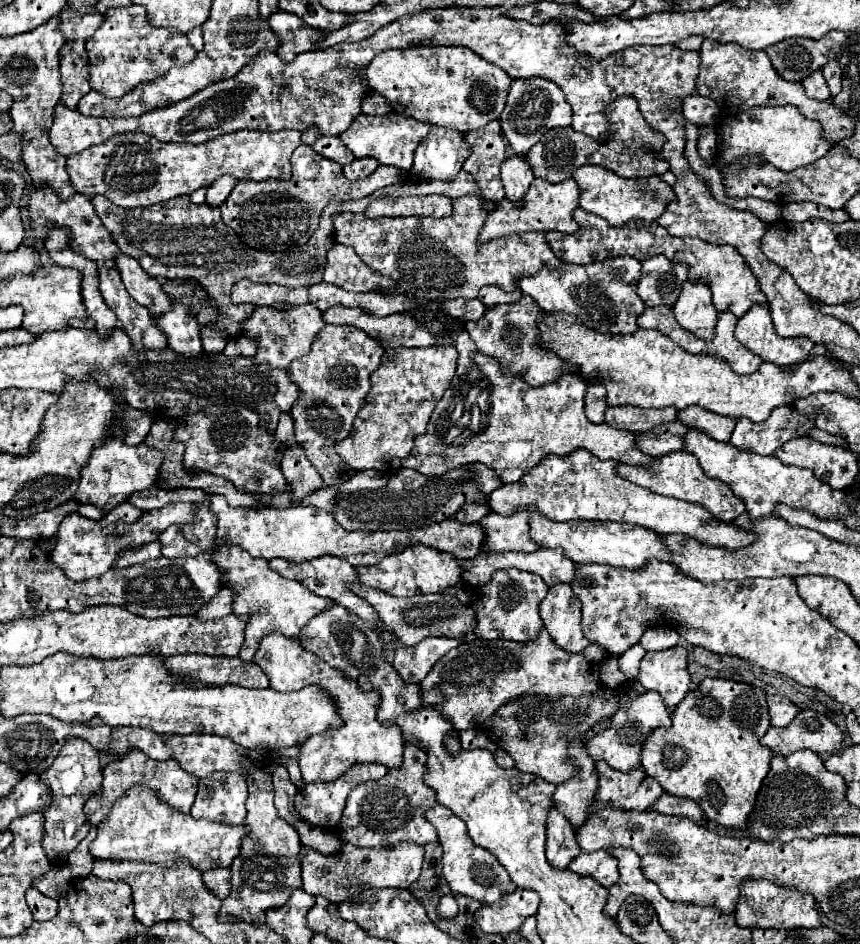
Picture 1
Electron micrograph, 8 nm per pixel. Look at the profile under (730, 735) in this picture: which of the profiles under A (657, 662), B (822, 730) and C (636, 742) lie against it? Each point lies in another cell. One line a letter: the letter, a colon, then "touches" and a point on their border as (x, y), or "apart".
A: touches (682, 700)
B: touches (765, 745)
C: touches (649, 735)

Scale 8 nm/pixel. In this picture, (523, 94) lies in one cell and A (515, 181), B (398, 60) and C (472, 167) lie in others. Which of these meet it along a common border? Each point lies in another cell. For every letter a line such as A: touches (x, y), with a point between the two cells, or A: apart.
A: touches (518, 154)
B: touches (506, 100)
C: touches (504, 135)

